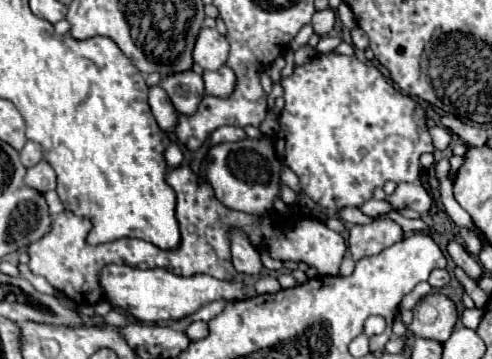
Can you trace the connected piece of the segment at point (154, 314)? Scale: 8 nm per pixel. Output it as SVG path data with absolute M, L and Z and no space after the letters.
M105 266L101 270L101 286L113 308L119 308L141 322L179 320L215 300L239 300L245 298L245 284L239 280L219 280L209 274L177 276L165 268L139 270L133 266Z

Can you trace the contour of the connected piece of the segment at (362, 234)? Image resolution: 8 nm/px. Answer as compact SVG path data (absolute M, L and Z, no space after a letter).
M391 218L373 220L363 226L353 226L349 230L349 252L353 260L361 260L365 256L377 256L381 250L403 240L403 230Z

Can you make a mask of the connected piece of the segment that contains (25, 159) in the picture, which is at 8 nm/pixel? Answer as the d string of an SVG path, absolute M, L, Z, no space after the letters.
M27 142L25 148L21 150L21 162L23 162L23 166L25 166L25 168L35 166L35 164L41 162L41 160L43 160L43 150L41 150L41 146L39 146L37 142Z

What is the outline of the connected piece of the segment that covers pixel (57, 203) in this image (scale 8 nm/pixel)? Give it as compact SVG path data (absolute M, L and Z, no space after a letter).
M50 190L44 195L47 202L47 206L49 206L49 214L51 214L51 216L55 216L55 214L61 214L61 212L63 212L63 204L61 204L61 201L56 191Z

